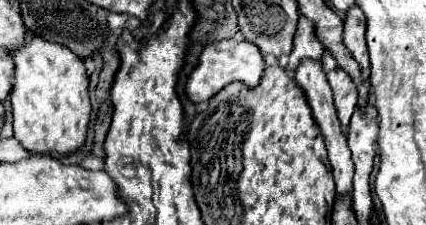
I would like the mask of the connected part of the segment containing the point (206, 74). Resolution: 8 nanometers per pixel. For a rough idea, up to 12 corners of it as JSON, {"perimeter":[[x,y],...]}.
{"perimeter":[[247,40],[207,44],[185,92],[195,104],[223,86],[255,88],[265,60]]}

